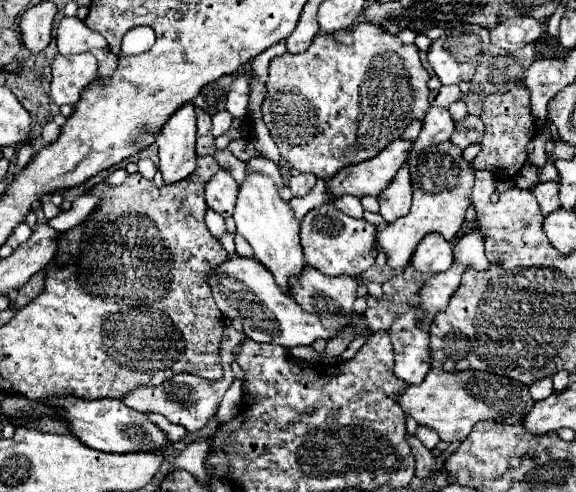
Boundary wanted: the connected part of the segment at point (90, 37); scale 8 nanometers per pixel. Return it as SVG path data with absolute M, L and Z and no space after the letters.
M64 16L56 30L58 40L58 52L60 54L76 54L76 52L90 52L98 58L100 74L112 74L116 68L116 56L108 50L106 40L90 30L80 18L68 18Z

